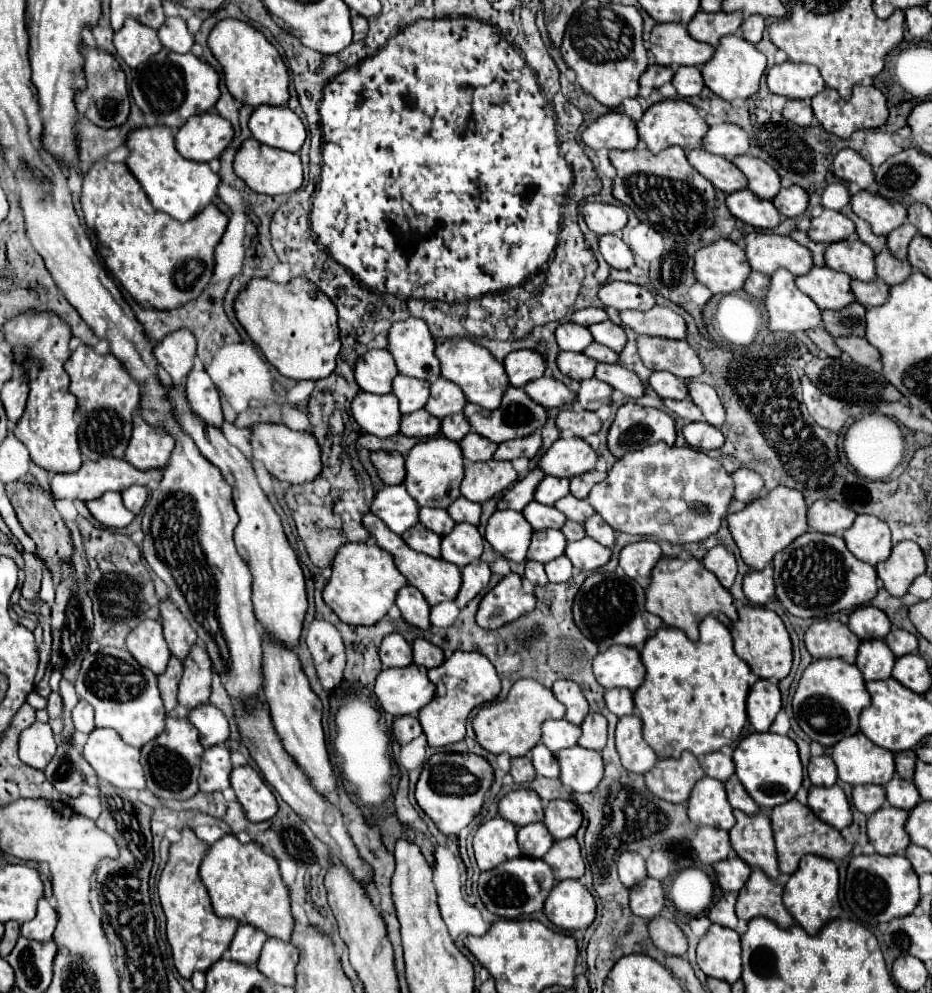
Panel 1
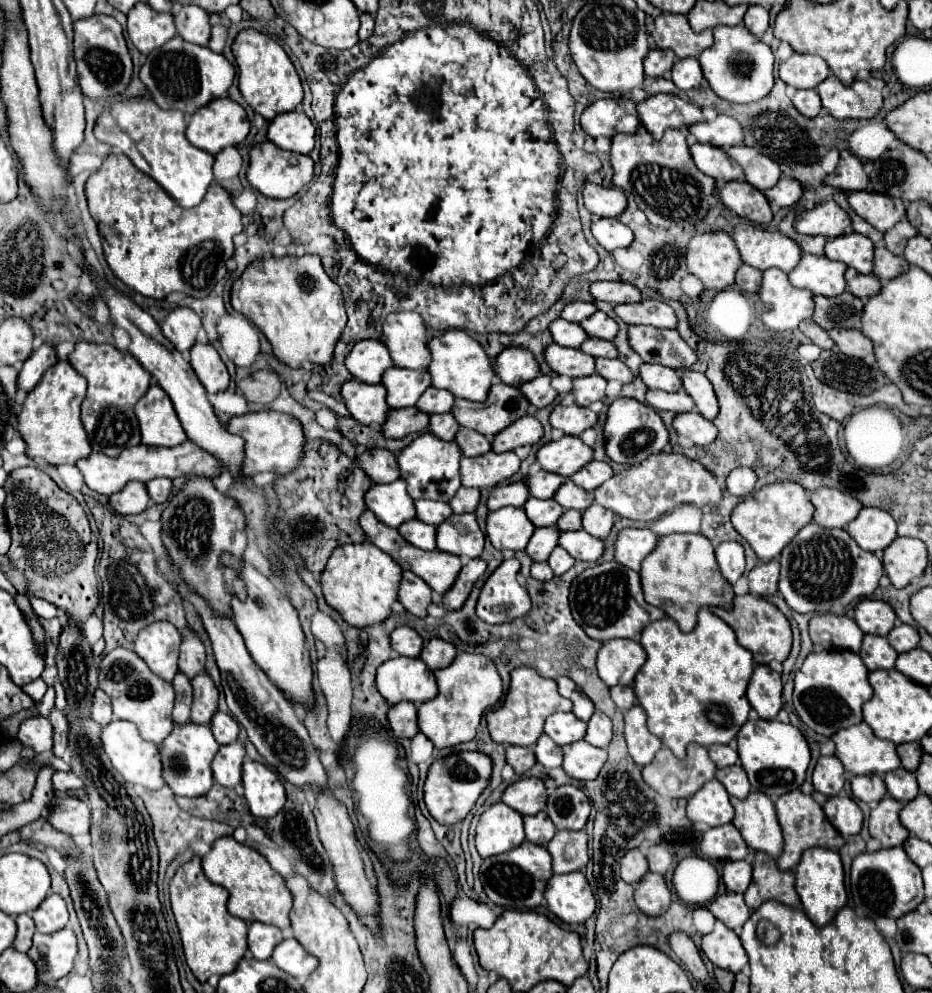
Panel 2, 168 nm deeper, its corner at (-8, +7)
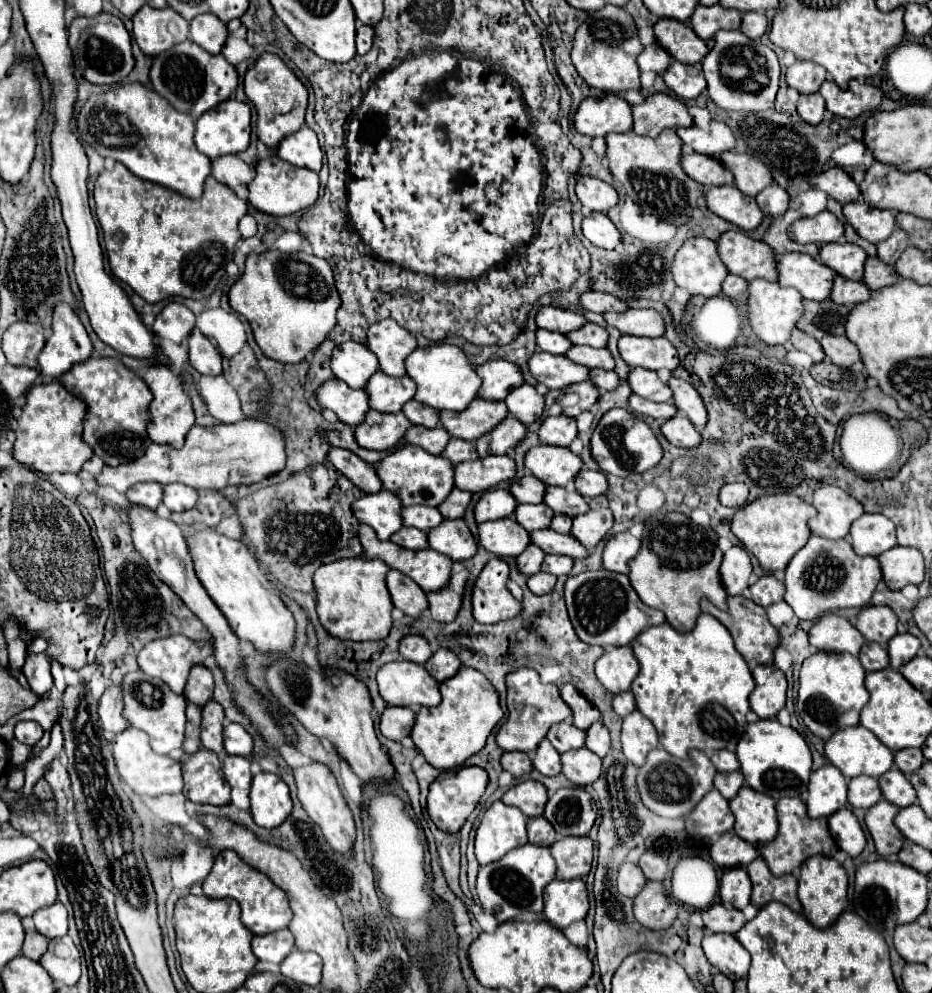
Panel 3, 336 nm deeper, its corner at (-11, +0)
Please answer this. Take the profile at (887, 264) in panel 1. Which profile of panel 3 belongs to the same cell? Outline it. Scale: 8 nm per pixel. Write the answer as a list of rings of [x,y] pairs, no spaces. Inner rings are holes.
[[[868,257],[866,265],[864,265],[864,285],[868,289],[884,289],[890,287],[898,281],[898,275],[894,271],[894,267],[886,265],[884,261],[880,261],[878,257]]]

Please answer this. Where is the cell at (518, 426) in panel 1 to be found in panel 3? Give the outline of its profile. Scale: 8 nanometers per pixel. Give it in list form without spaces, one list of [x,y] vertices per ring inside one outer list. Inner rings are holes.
[[[474,399],[464,411],[438,413],[442,427],[452,437],[458,437],[464,441],[476,441],[480,435],[494,429],[506,415],[508,415],[508,409],[504,401],[488,403],[484,399]]]

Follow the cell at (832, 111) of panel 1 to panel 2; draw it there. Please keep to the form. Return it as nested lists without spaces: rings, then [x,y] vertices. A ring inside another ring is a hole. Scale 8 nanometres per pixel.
[[[829,76],[817,86],[823,106],[831,112],[833,118],[873,118],[883,108],[883,88],[885,82],[870,77],[867,80],[856,80],[850,86],[843,86],[841,80]]]

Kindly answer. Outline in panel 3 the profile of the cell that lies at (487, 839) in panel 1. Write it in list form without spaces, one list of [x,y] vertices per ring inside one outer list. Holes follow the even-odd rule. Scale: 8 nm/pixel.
[[[494,801],[482,815],[482,821],[476,829],[476,859],[478,859],[478,863],[480,865],[494,863],[496,859],[502,859],[508,851],[512,851],[524,843],[526,843],[526,815],[518,807],[508,807],[502,801]]]

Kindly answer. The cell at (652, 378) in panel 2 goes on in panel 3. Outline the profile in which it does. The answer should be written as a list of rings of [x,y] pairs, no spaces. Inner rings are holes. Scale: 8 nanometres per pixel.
[[[630,369],[628,373],[628,385],[632,389],[632,393],[650,399],[650,401],[670,401],[672,399],[672,391],[668,389],[666,383],[662,383],[656,375],[656,371],[648,371],[648,369]]]

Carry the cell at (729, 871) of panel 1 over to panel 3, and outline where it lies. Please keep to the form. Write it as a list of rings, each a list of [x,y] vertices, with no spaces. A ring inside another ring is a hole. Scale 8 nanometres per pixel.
[[[736,867],[736,869],[728,869],[722,879],[720,879],[720,897],[722,901],[730,903],[736,909],[744,909],[750,903],[750,879],[748,873],[744,871],[744,867]]]

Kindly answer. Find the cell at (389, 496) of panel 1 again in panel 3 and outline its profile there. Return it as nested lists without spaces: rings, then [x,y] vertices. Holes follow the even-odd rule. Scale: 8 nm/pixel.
[[[380,489],[372,495],[362,495],[356,499],[356,503],[352,503],[352,513],[356,519],[364,525],[370,525],[380,541],[390,539],[390,535],[402,527],[400,509],[400,499],[386,489]]]

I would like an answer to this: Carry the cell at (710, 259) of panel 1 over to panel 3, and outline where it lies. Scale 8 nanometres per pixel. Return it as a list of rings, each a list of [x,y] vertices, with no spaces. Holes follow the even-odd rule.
[[[704,237],[686,239],[684,245],[676,251],[674,261],[672,261],[674,283],[678,287],[686,289],[690,295],[704,295],[704,297],[720,295],[720,285],[726,279],[726,275],[728,275],[728,271],[716,253],[716,241],[710,241]]]

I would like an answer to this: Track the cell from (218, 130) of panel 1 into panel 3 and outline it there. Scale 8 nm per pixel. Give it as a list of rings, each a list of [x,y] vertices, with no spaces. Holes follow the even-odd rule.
[[[226,99],[224,103],[220,103],[220,107],[206,111],[196,121],[194,143],[196,143],[200,153],[208,155],[210,159],[216,159],[220,155],[236,155],[240,151],[246,151],[250,145],[250,133],[252,133],[252,111],[250,111],[250,107],[242,101]]]

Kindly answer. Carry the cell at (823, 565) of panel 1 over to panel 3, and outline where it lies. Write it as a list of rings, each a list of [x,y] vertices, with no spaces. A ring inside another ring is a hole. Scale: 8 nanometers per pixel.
[[[812,535],[786,567],[784,601],[794,609],[798,619],[810,621],[832,609],[868,605],[880,579],[882,571],[876,557],[856,555],[846,539],[830,541]]]

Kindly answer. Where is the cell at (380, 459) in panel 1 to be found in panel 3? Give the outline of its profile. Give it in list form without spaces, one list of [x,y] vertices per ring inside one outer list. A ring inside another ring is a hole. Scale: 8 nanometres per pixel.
[[[330,447],[328,455],[326,455],[326,463],[336,467],[336,471],[342,471],[342,475],[348,477],[364,493],[376,493],[382,489],[380,479],[374,471],[374,465],[364,463],[358,455],[350,453],[346,449]]]

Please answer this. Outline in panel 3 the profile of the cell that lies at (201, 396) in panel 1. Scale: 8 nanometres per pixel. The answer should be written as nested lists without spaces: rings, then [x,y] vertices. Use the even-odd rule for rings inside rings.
[[[196,327],[192,331],[192,335],[188,335],[188,359],[192,361],[190,365],[198,373],[204,373],[204,375],[220,375],[222,373],[222,355],[220,355],[220,351]]]

